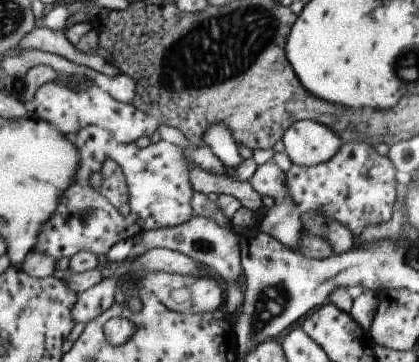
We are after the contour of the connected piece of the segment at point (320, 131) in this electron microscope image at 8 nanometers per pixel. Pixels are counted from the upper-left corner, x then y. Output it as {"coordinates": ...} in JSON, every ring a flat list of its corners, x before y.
{"coordinates":[[310,119,293,122,284,131,281,140,291,164,303,167,330,160,344,144,332,129]]}

